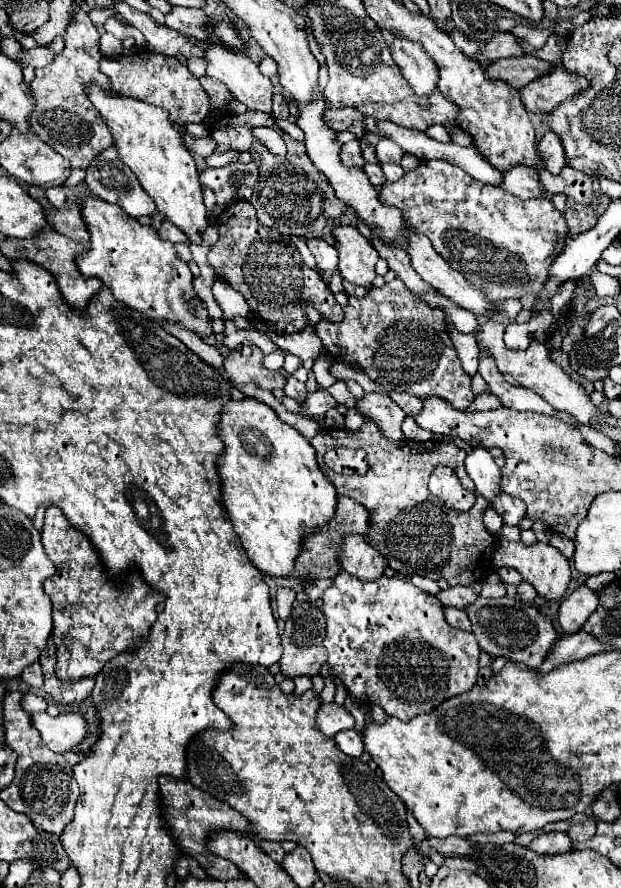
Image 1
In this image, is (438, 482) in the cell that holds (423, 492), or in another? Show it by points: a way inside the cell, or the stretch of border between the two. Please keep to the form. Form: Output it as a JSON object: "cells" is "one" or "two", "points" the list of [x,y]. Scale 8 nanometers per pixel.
{"cells":"two","points":[[466,487],[459,481],[454,470],[447,466],[439,465],[431,473],[428,480],[429,491],[435,497],[438,497],[442,504],[450,508]]}

